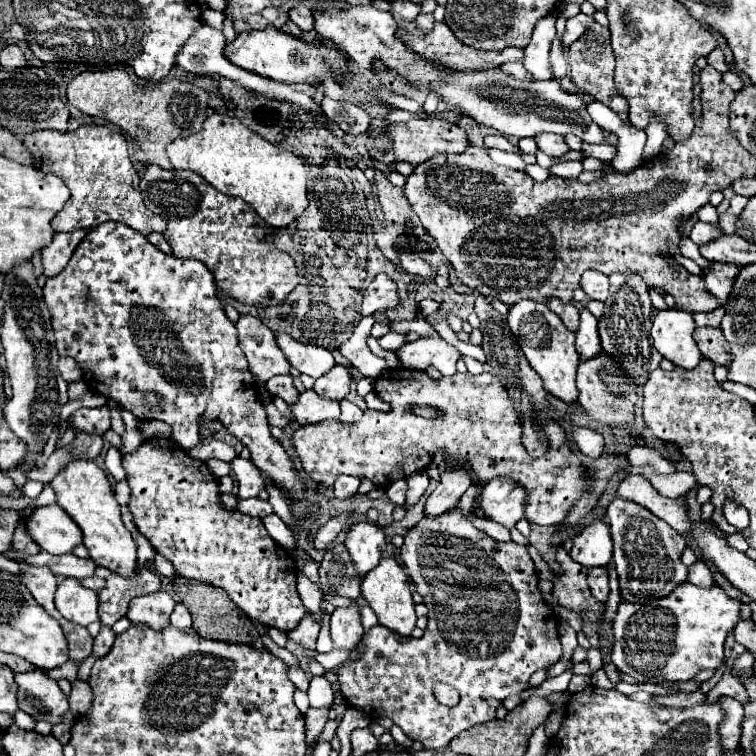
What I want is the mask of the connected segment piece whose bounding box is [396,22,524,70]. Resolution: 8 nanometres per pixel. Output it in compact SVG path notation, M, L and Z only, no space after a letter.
M434 22L434 28L430 34L410 34L408 30L398 30L396 32L396 38L402 40L410 50L414 50L416 54L428 58L428 60L434 60L438 64L444 64L444 66L450 66L450 68L456 68L456 70L484 70L484 68L496 68L496 66L502 66L506 62L516 62L516 60L522 60L524 58L524 50L522 48L506 48L504 52L486 52L486 50L472 50L468 46L464 46L450 30L444 22Z

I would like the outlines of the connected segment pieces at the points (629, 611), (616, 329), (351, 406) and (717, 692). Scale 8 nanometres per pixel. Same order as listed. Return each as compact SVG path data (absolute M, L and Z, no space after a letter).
M688 582L678 586L672 596L648 604L620 602L612 620L614 650L612 662L620 672L646 682L688 682L698 672L718 668L724 658L728 632L740 620L740 602L732 600L716 584L700 590Z
M616 272L610 276L610 296L604 304L606 304L606 310L598 320L602 352L612 356L616 362L620 362L620 368L624 370L624 374L628 374L630 378L636 380L638 386L642 386L662 360L660 352L652 346L652 338L650 338L652 300L648 294L648 286L644 284L640 274Z
M344 400L344 402L340 402L340 408L342 408L342 414L340 414L340 422L344 422L344 424L352 424L352 422L358 422L360 418L362 418L362 410L354 404L354 402L350 402L350 400Z
M728 668L724 670L720 682L708 692L706 702L708 702L708 704L714 704L720 696L730 696L730 698L736 698L738 702L746 702L746 690L744 690L742 682L736 680L736 678L728 672Z

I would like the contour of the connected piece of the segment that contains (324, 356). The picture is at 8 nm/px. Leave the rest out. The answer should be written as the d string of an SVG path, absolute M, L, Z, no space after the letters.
M276 334L276 342L278 342L280 350L284 352L286 360L302 374L320 378L322 374L326 374L328 370L334 368L334 356L326 348L300 344L300 342L292 340L292 336L288 336L288 334Z

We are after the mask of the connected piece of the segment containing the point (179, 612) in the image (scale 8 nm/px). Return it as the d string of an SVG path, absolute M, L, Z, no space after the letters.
M176 604L174 612L172 612L172 616L170 616L170 622L172 622L172 626L176 626L176 628L180 628L180 630L184 630L184 628L190 628L190 626L192 626L190 612L188 612L182 604Z

